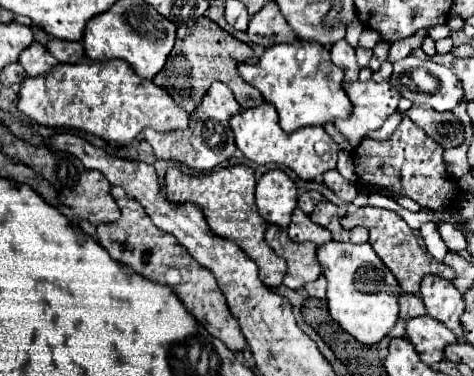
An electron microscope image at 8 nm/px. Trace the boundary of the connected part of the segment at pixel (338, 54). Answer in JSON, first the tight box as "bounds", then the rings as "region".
{"bounds":[330,40,360,82],"region":[[[340,40],[338,44],[334,44],[334,46],[330,48],[330,56],[332,56],[332,62],[344,70],[348,82],[358,80],[358,70],[360,70],[360,66],[358,66],[358,62],[356,62],[354,48],[352,48],[346,40]]]}

